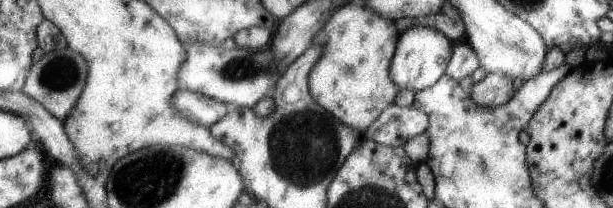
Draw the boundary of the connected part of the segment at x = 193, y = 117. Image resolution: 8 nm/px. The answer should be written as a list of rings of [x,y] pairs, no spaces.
[[[183,88],[175,93],[173,104],[185,118],[207,128],[219,122],[232,108],[226,102]]]

